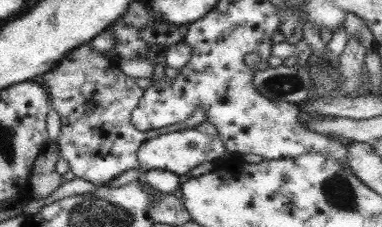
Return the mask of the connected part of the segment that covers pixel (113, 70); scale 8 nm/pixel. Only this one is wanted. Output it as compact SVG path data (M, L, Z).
M83 44L73 51L69 51L49 72L42 74L43 82L47 86L51 107L59 115L61 123L60 133L57 137L59 156L63 157L70 168L71 174L81 180L87 180L96 187L106 185L109 180L117 178L126 170L138 170L139 163L136 159L136 150L139 145L147 139L171 131L194 128L194 126L206 121L206 108L198 106L183 121L173 123L158 129L141 132L130 123L131 111L141 100L144 90L137 87L135 79L125 76L117 67L117 61L105 59L99 52L93 51L91 45Z

